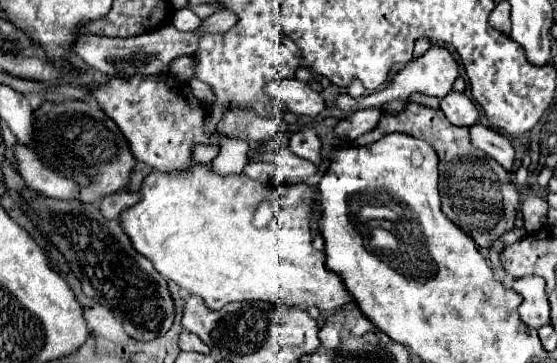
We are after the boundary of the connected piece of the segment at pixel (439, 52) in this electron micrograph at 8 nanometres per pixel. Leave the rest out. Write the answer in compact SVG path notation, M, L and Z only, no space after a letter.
M431 47L423 57L411 61L409 65L405 65L383 91L367 95L361 101L356 101L348 94L339 95L335 99L334 106L345 112L353 112L369 107L379 107L379 105L383 105L383 103L387 103L391 99L409 99L411 93L423 93L423 95L429 95L429 97L443 99L453 89L453 83L455 83L457 77L459 77L459 65L453 59L453 55L443 47Z

